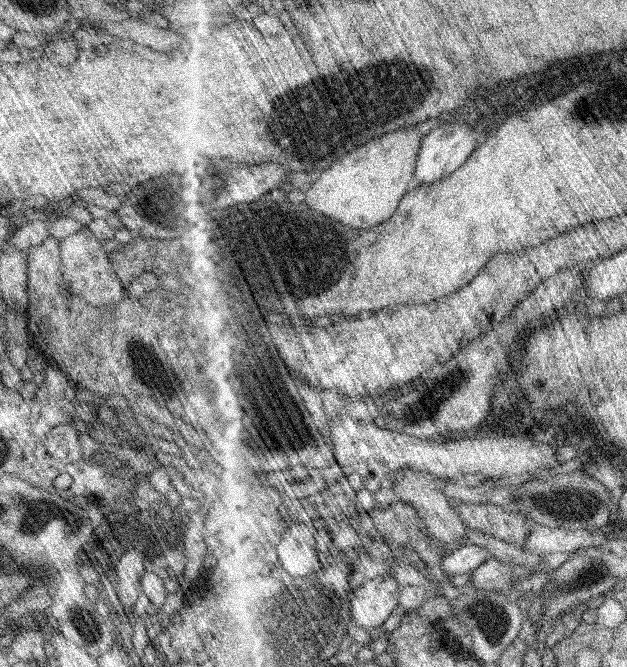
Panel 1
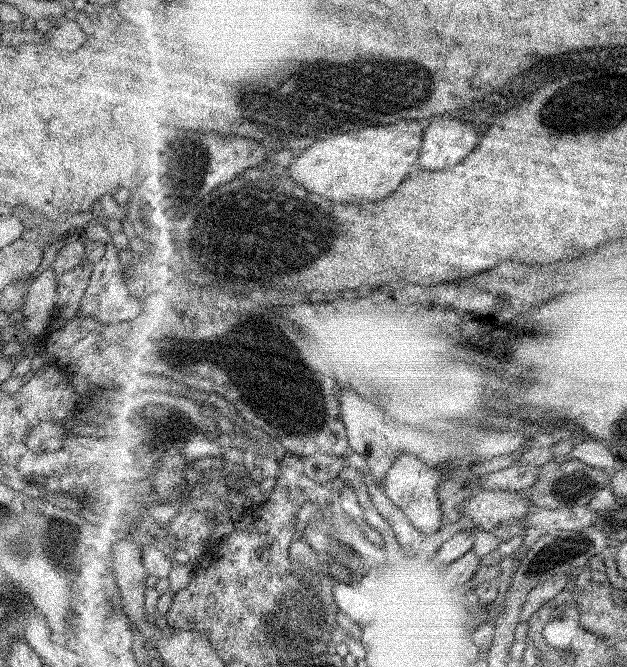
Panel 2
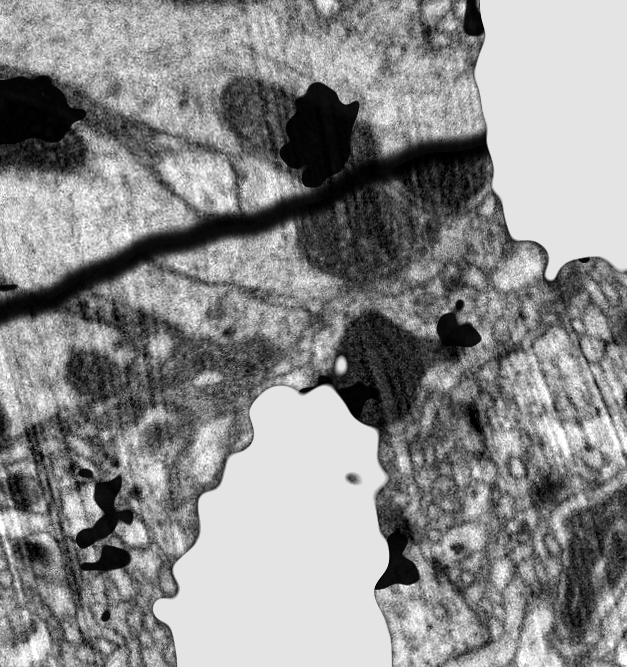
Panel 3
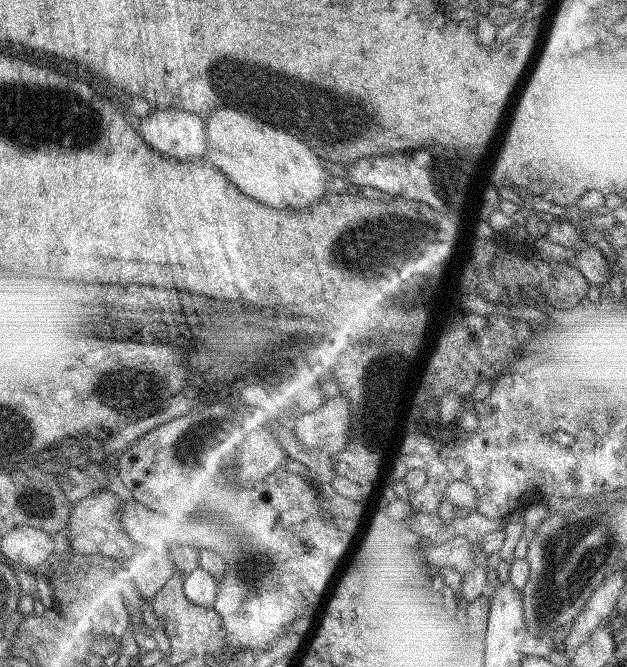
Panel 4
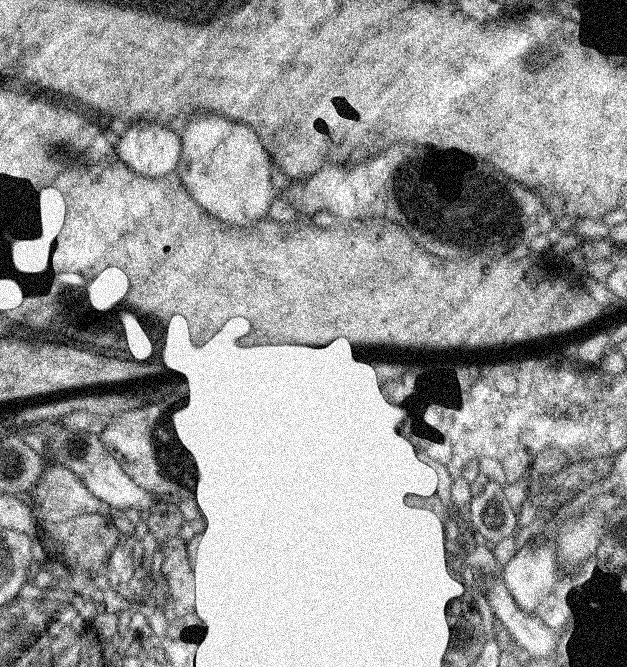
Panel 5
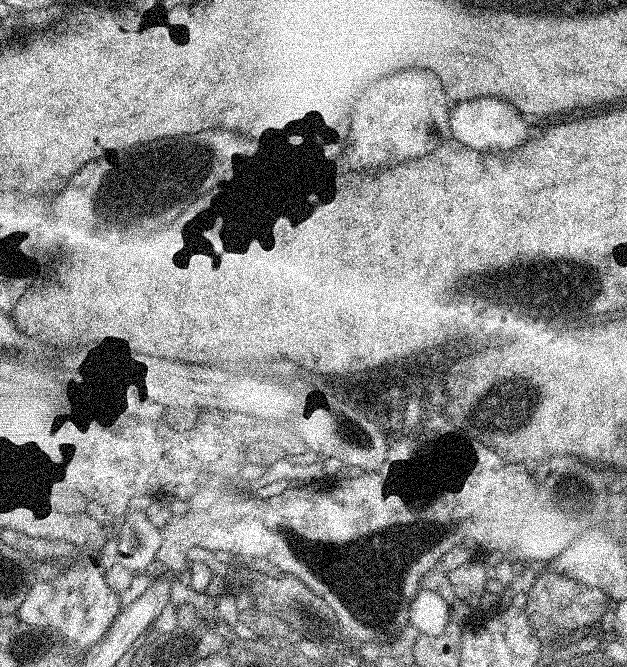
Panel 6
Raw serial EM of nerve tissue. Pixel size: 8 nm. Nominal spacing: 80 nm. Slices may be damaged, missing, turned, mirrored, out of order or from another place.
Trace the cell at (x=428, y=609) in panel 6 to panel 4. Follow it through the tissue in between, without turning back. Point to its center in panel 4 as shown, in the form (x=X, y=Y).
(x=198, y=588)

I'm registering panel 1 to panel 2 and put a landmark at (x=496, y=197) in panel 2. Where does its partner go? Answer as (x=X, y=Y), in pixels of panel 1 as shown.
(x=497, y=192)

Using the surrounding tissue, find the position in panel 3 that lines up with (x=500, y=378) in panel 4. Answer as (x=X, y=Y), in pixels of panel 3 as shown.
(x=505, y=354)

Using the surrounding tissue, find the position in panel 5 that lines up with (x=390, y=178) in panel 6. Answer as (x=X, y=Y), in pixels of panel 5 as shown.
(x=219, y=221)

